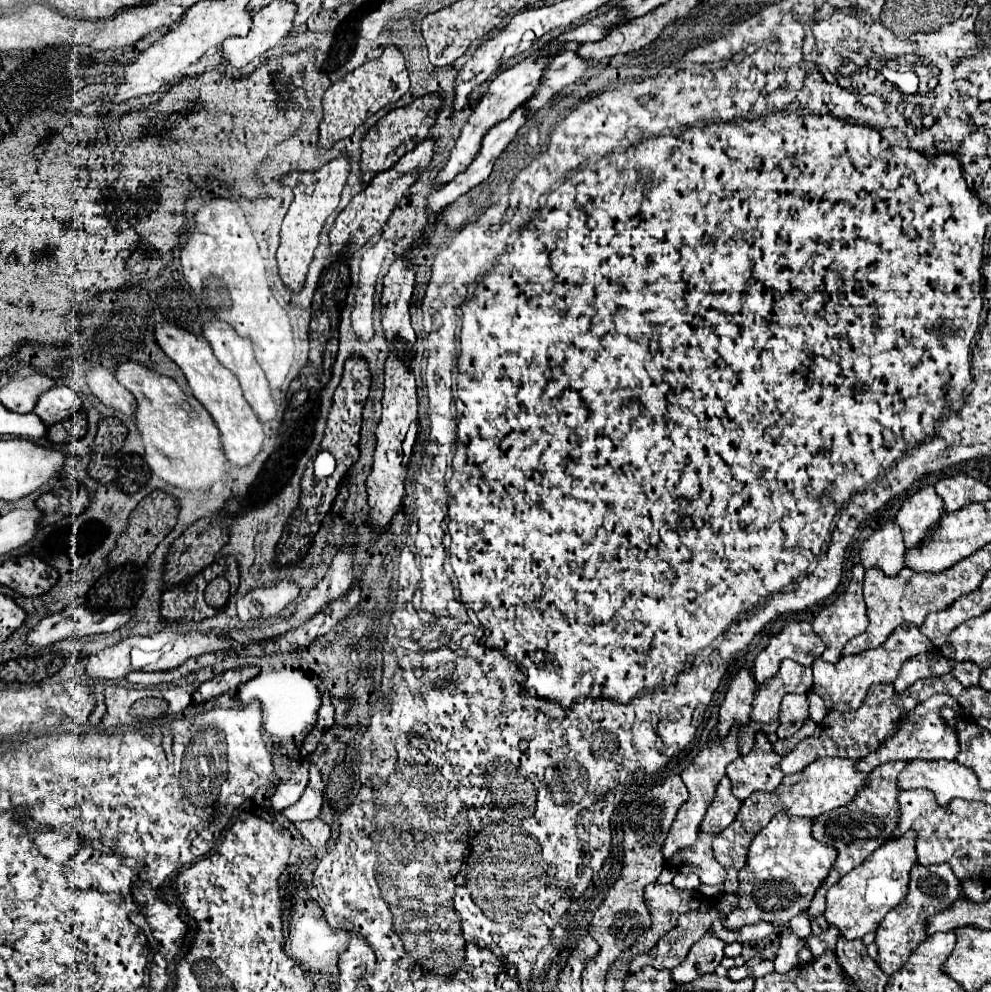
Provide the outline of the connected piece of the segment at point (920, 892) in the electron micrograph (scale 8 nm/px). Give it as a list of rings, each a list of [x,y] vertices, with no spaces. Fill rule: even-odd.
[[[917,863],[913,867],[911,883],[909,883],[909,891],[907,891],[905,899],[883,917],[883,921],[877,929],[877,935],[875,935],[875,943],[879,947],[877,963],[885,975],[893,975],[895,971],[899,971],[907,963],[911,953],[929,937],[927,935],[927,917],[941,913],[943,909],[951,909],[951,901],[965,899],[959,885],[961,885],[961,881],[953,875],[951,867],[945,863],[929,865],[929,867]]]

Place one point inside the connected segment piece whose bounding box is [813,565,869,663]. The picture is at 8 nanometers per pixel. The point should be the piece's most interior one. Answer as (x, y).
(836, 624)

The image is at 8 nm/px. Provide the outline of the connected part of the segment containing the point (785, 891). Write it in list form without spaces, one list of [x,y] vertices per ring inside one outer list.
[[[777,813],[753,839],[747,851],[747,863],[739,871],[739,903],[725,919],[725,927],[737,931],[743,925],[759,921],[787,923],[791,917],[809,907],[807,903],[813,899],[823,879],[827,879],[827,873],[837,857],[831,845],[823,845],[811,837],[811,821],[811,817]]]

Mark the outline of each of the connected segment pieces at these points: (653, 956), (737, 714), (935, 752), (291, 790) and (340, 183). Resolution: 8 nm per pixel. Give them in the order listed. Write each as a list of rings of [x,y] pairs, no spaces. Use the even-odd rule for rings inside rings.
[[[703,901],[697,911],[681,915],[673,931],[661,937],[653,951],[645,955],[637,955],[629,965],[631,973],[639,971],[645,965],[651,965],[655,969],[677,967],[687,957],[691,945],[695,945],[695,941],[699,941],[709,931],[709,925],[705,925],[705,921],[709,919],[705,919],[705,901]]]
[[[741,669],[733,677],[729,691],[725,695],[725,701],[721,703],[721,709],[719,709],[719,721],[715,727],[717,737],[725,737],[725,733],[729,733],[735,725],[743,727],[749,723],[755,689],[757,689],[755,681],[747,669]]]
[[[943,693],[933,695],[931,699],[917,705],[907,717],[903,717],[897,733],[891,739],[887,739],[885,743],[881,743],[875,753],[869,753],[867,757],[863,757],[857,765],[857,769],[869,773],[871,769],[875,769],[877,765],[887,763],[887,761],[913,761],[913,759],[947,759],[947,761],[953,761],[953,759],[957,759],[959,739],[955,735],[955,727],[947,725],[947,721],[943,721],[943,717],[941,717],[943,707],[951,707],[951,709],[955,709],[955,713],[959,717],[963,717],[959,703],[951,695],[943,695]]]
[[[303,761],[299,769],[293,773],[293,777],[287,783],[277,787],[275,795],[271,797],[275,811],[283,811],[295,805],[295,801],[299,801],[299,797],[303,795],[303,789],[307,787],[307,769],[309,769],[309,761]]]
[[[341,153],[339,157],[331,159],[327,165],[323,165],[317,171],[291,171],[283,177],[283,183],[293,187],[295,199],[283,219],[281,227],[281,245],[277,249],[277,263],[283,283],[291,291],[299,291],[303,287],[309,263],[313,259],[315,249],[319,247],[319,235],[325,225],[325,219],[337,209],[341,201],[341,191],[347,185],[347,177],[351,171],[351,163],[347,153]]]

